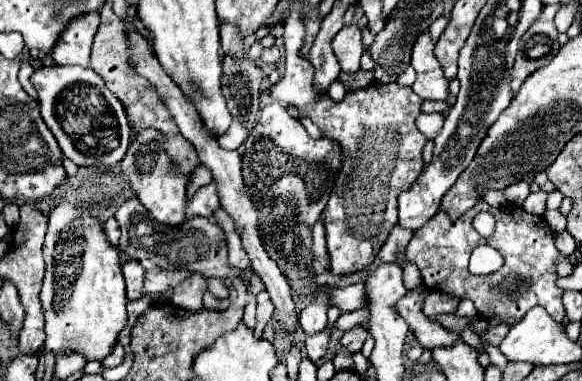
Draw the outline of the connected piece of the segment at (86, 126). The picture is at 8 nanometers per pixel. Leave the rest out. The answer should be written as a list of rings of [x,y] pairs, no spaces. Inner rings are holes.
[[[42,67],[30,77],[38,91],[40,115],[54,133],[62,153],[78,167],[112,167],[124,159],[132,125],[120,99],[90,67]]]

